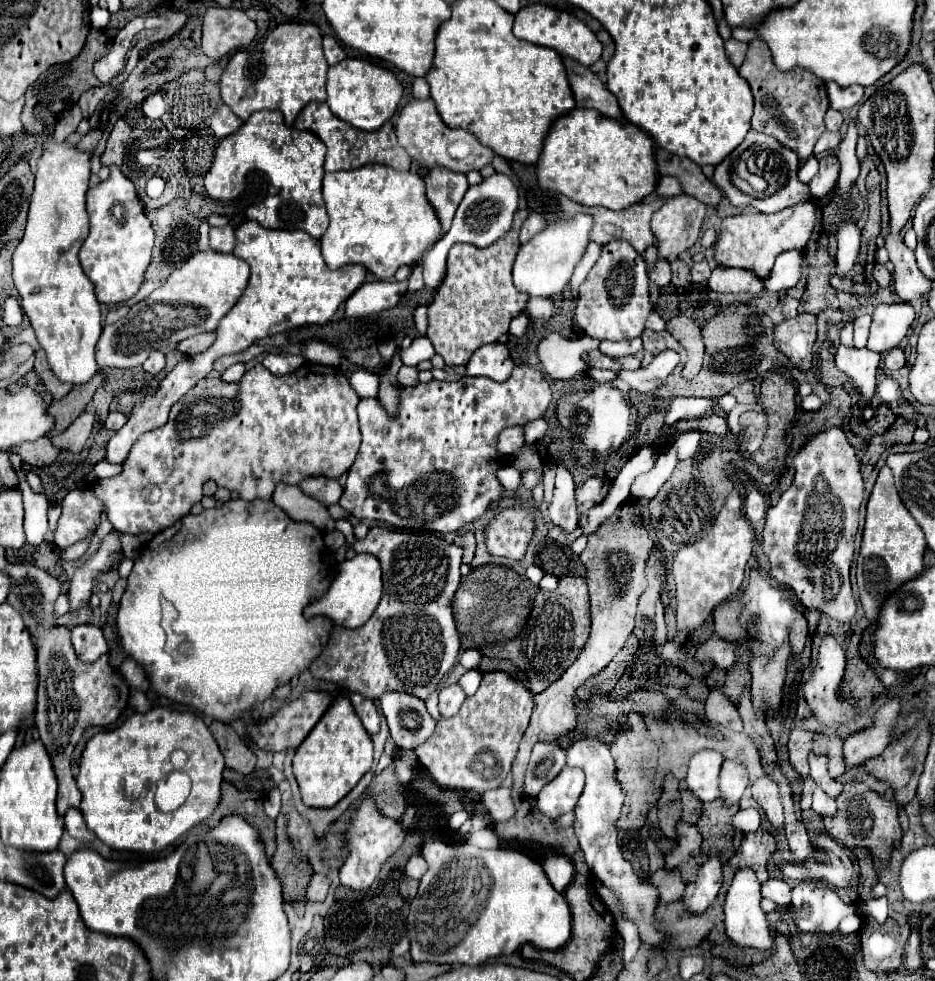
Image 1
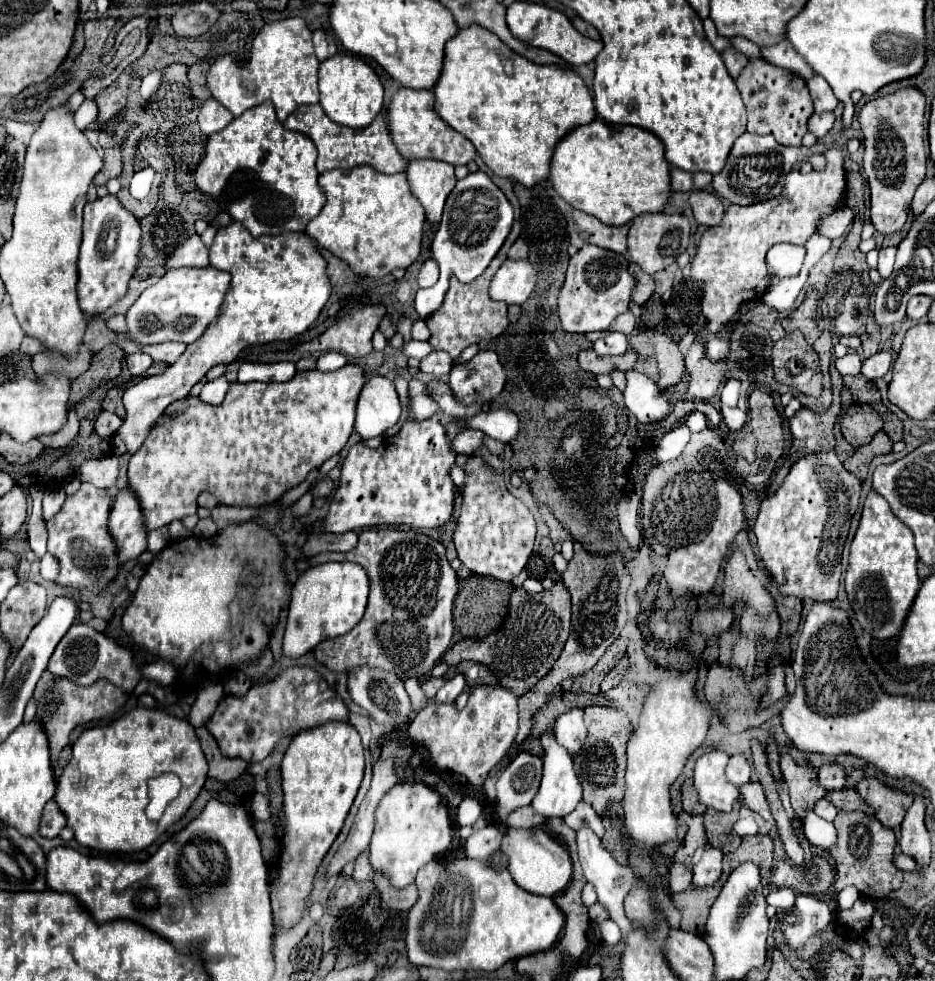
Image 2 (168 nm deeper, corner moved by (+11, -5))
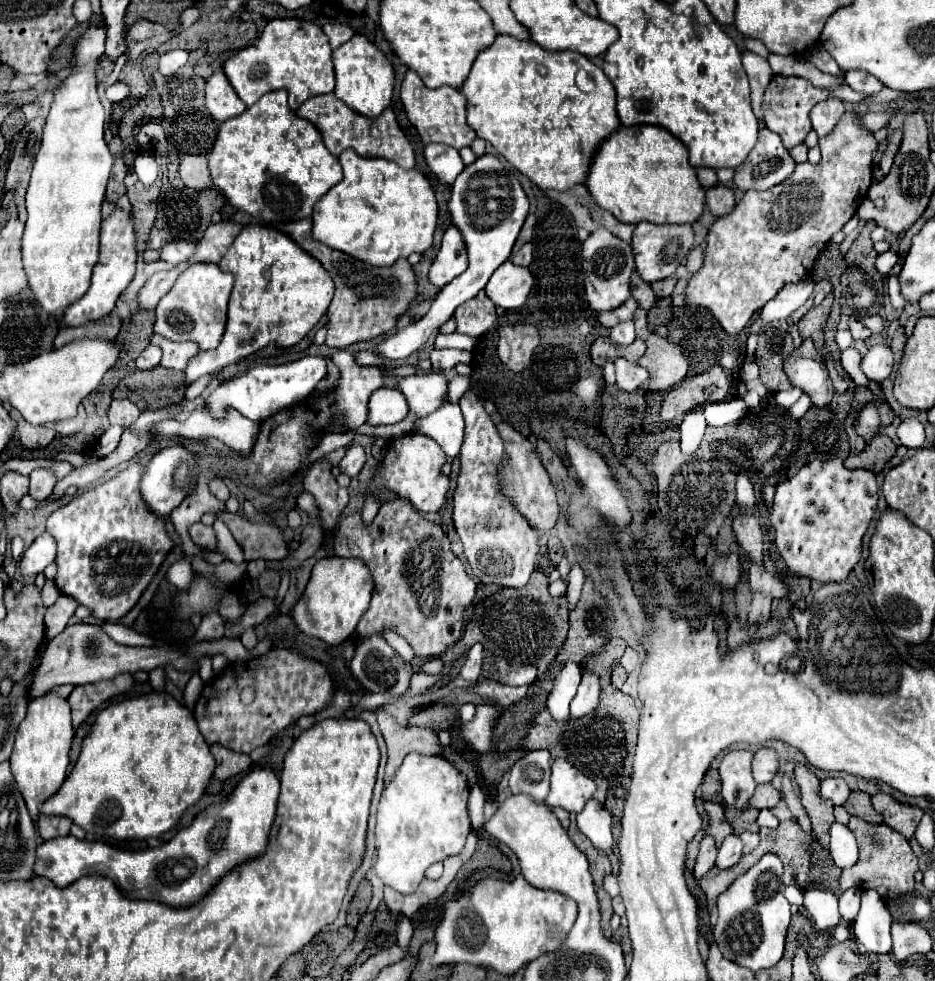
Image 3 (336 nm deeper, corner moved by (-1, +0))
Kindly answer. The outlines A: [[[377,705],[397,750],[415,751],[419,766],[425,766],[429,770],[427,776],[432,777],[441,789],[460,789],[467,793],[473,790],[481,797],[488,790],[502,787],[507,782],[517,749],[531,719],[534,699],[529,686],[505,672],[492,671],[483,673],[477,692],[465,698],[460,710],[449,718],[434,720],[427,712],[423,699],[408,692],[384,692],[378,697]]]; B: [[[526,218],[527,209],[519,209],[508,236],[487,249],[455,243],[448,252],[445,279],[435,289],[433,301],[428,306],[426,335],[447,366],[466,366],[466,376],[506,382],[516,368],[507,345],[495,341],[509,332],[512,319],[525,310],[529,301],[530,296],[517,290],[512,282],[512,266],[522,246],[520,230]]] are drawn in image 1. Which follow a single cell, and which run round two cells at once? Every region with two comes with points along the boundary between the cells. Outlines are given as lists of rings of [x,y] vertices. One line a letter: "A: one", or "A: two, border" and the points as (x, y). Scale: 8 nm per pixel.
A: two, border (436, 720), (432, 732), (415, 750)
B: two, border (495, 343), (491, 342), (481, 345), (470, 356), (466, 365)

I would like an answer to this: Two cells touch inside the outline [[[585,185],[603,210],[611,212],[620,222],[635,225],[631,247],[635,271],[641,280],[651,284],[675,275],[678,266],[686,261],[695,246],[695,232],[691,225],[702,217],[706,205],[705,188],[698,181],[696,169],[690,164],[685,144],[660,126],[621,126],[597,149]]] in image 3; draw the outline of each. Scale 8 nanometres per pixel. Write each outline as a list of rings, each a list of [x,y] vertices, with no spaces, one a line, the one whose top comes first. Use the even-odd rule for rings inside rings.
[[[621,126],[597,149],[585,185],[603,210],[611,212],[620,222],[632,225],[642,221],[656,225],[692,225],[702,217],[706,205],[705,188],[698,181],[696,169],[690,164],[688,148],[660,126]]]
[[[642,221],[635,225],[631,247],[634,253],[635,271],[640,275],[641,280],[651,284],[675,275],[678,266],[686,261],[688,254],[695,246],[694,234],[693,227],[688,224],[656,225]]]

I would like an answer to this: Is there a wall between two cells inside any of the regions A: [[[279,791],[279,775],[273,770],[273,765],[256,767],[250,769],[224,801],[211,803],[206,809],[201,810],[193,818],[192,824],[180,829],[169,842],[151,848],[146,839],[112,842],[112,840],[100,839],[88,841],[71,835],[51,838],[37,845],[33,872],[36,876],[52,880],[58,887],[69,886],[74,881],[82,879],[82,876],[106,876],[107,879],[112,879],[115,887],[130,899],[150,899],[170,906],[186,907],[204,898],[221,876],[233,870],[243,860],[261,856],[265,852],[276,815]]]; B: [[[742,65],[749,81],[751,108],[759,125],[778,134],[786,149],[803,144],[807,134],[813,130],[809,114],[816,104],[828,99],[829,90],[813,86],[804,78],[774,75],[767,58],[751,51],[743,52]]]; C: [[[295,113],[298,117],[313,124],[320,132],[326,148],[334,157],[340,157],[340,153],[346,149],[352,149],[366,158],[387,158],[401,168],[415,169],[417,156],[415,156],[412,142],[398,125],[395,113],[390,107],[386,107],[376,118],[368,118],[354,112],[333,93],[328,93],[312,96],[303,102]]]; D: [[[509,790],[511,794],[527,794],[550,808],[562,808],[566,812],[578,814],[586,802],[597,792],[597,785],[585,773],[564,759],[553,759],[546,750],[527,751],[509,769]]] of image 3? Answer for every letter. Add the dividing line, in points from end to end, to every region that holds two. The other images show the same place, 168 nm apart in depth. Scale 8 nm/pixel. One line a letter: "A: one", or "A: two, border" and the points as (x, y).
A: one
B: two, border (774, 75), (766, 85), (762, 97), (762, 119), (764, 125)
C: one
D: two, border (553, 759), (550, 764), (550, 781), (544, 801)

